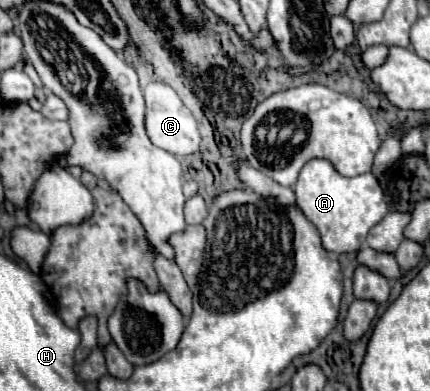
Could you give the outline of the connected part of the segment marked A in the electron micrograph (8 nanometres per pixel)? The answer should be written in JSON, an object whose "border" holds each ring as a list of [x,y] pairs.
{"border":[[[310,159],[294,185],[296,205],[308,221],[312,221],[322,237],[322,247],[330,253],[358,251],[366,241],[372,225],[376,225],[388,213],[388,201],[380,181],[372,173],[358,177],[340,175],[328,159]]]}

